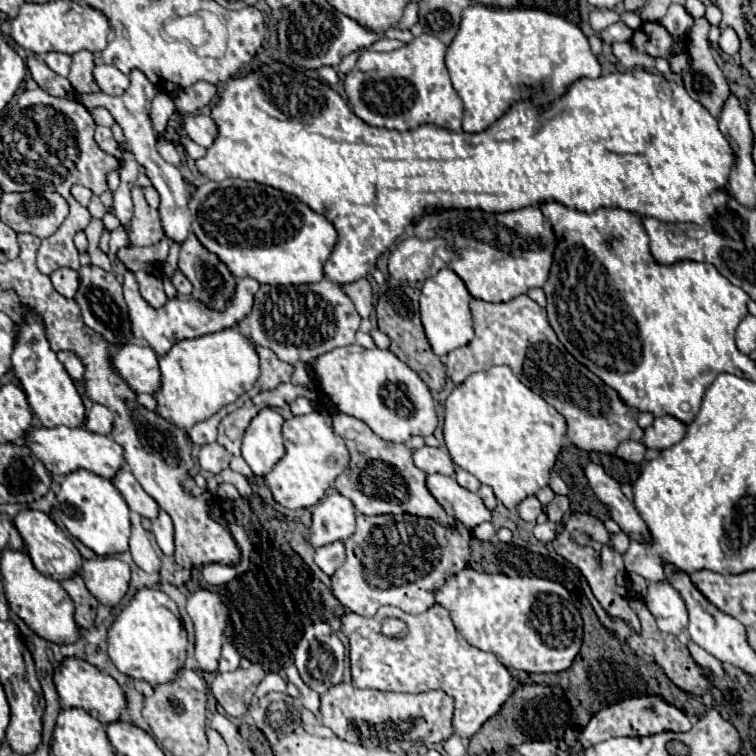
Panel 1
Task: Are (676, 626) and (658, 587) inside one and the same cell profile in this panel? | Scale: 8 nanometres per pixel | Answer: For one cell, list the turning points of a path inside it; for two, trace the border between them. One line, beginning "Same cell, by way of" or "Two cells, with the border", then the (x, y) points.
Same cell, by way of (678, 616)

